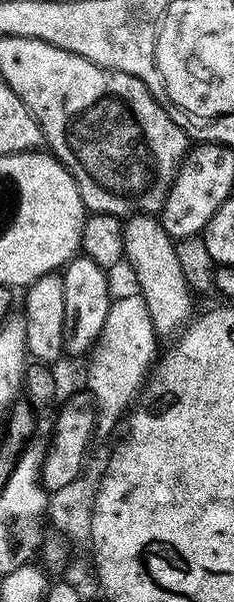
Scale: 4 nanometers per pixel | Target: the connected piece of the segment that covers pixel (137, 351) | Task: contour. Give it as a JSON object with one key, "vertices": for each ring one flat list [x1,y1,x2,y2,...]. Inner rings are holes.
{"vertices":[[131,291,127,297,122,297,119,301,118,298,111,300,102,334,89,354,90,366,86,369,84,383,85,388,91,393,96,410,93,432,95,438,108,436,113,431,118,416,122,412,123,416,135,404,144,380,155,364,156,354,159,352,158,344,160,338,152,327,148,303,141,293]]}

